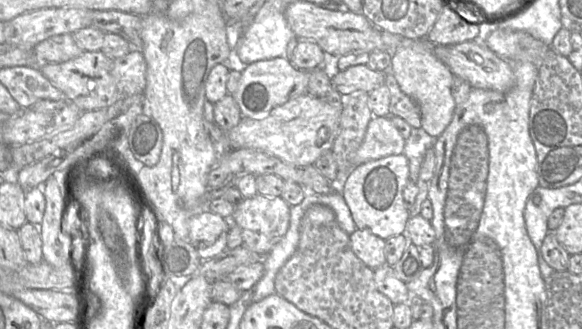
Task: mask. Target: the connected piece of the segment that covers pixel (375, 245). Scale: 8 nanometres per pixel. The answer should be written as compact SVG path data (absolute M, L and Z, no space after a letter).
M356 229L349 239L353 253L369 268L377 269L386 263L385 240L364 229Z

